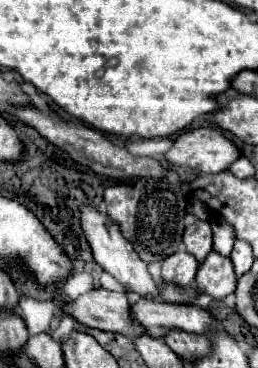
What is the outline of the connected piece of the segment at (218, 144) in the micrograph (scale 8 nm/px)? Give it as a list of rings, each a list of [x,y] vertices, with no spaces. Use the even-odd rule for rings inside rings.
[[[201,127],[181,133],[165,157],[171,165],[191,165],[199,173],[221,173],[241,153],[219,129]]]

